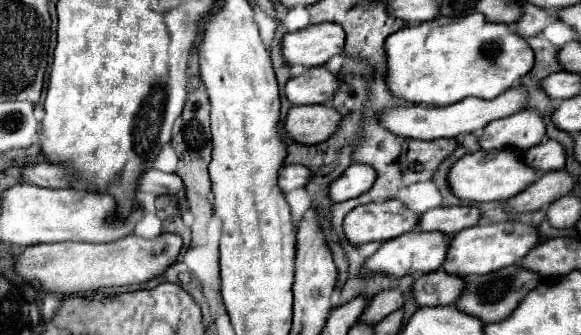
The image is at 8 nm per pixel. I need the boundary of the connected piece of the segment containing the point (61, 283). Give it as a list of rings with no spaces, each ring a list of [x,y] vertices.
[[[160,233],[154,239],[126,235],[112,243],[52,243],[26,247],[16,257],[16,271],[26,281],[38,281],[42,289],[54,293],[82,293],[102,287],[140,285],[162,275],[180,255],[182,237],[178,233]]]

